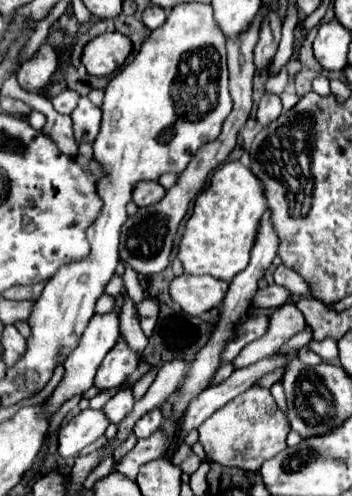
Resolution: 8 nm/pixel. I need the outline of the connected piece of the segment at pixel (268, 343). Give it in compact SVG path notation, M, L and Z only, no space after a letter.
M283 304L283 306L279 306L269 316L269 328L267 328L267 332L261 338L257 338L251 344L247 344L239 352L239 356L235 358L233 366L235 368L245 368L245 366L255 364L257 360L261 360L265 356L273 356L291 336L295 336L303 328L305 328L305 318L297 310L295 304Z

